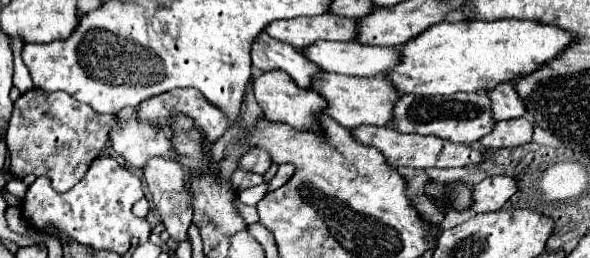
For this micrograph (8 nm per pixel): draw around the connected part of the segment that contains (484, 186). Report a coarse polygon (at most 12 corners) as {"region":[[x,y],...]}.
{"region":[[491,175],[473,187],[473,213],[497,211],[517,181]]}

